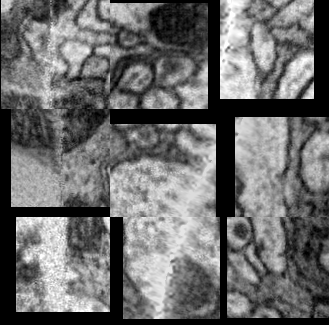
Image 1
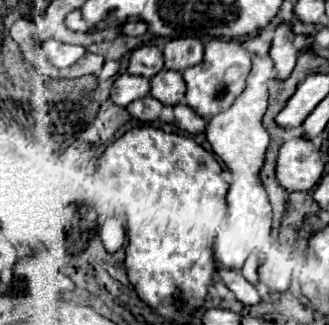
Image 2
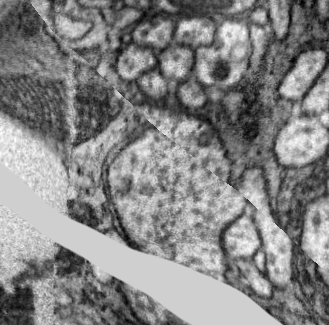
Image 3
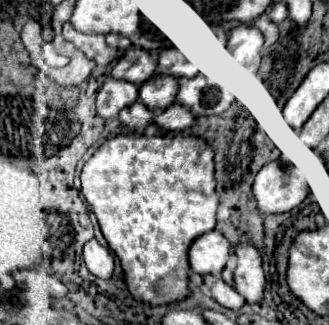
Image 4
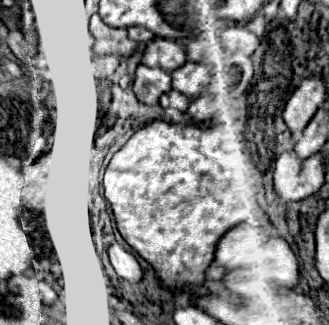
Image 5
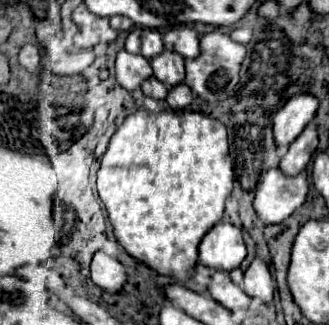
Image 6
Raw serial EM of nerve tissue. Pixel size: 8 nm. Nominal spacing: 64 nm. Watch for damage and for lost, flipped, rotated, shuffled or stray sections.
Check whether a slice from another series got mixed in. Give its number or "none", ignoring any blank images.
none

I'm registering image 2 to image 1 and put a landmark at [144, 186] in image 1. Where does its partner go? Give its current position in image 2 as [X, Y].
[150, 162]

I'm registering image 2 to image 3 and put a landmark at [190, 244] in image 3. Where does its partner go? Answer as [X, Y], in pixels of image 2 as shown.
[179, 249]

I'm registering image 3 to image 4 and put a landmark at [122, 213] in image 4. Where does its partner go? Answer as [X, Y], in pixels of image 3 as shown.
[145, 209]

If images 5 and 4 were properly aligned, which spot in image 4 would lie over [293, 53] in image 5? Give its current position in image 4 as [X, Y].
[303, 45]

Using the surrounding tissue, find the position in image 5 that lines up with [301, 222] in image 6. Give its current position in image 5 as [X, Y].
[317, 206]

